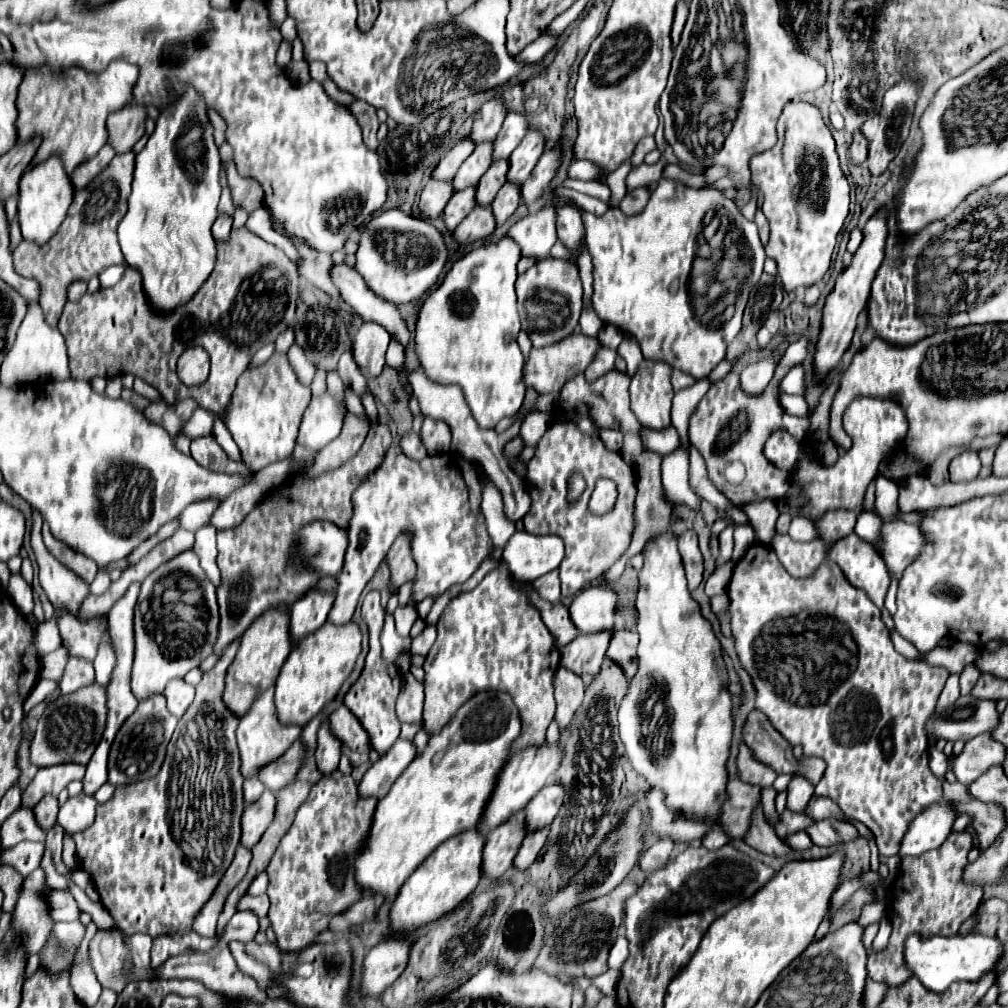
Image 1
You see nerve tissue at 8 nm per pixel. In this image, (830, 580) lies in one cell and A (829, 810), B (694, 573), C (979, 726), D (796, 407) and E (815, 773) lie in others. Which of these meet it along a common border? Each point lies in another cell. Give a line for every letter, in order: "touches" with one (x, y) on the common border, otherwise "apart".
A: touches (835, 804)
B: apart
C: touches (923, 727)
D: apart
E: touches (825, 769)

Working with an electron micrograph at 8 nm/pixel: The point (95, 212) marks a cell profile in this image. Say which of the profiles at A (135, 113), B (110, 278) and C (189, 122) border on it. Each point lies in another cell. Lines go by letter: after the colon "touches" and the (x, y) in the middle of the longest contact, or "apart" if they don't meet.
A: touches (123, 152)
B: touches (109, 267)
C: touches (126, 212)

